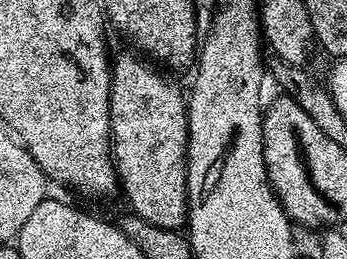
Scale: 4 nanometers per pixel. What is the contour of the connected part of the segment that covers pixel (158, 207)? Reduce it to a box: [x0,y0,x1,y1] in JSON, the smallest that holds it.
[110,54,188,231]

